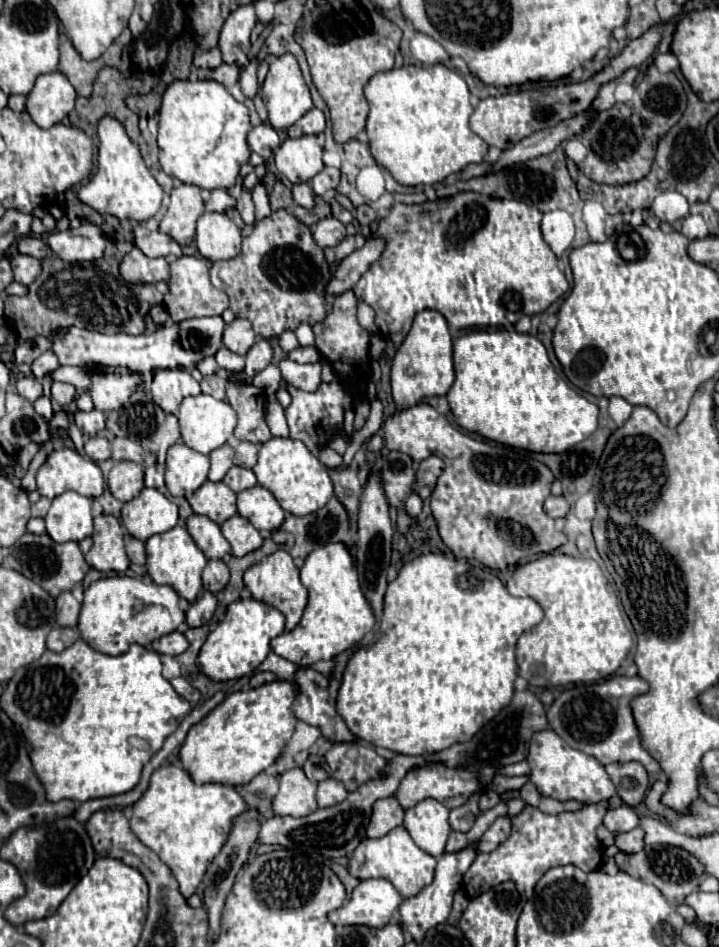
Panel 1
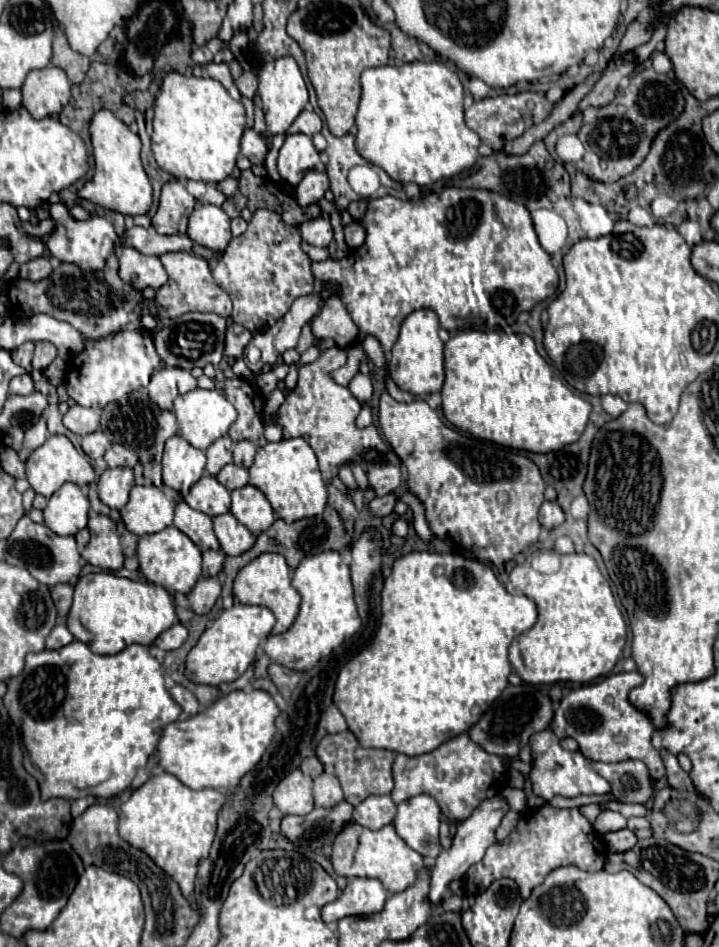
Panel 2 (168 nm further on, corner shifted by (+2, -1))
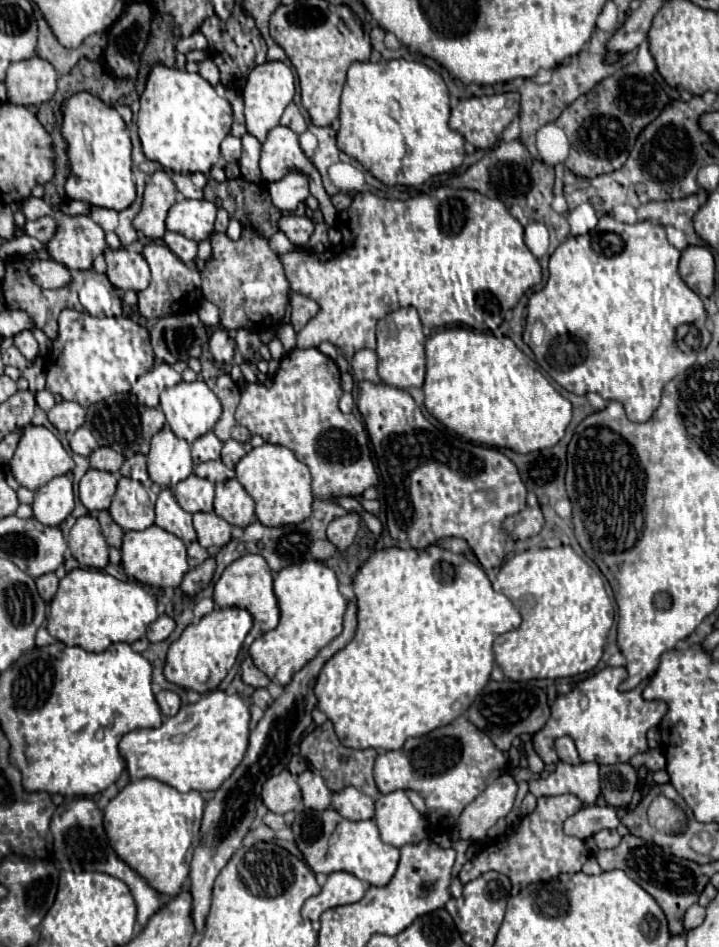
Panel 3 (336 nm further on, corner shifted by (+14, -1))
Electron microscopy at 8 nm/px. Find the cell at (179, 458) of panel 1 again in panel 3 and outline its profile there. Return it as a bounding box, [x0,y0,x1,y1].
[147,425,193,489]

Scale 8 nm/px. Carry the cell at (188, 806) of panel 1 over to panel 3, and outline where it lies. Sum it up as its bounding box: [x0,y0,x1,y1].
[105,779,205,897]

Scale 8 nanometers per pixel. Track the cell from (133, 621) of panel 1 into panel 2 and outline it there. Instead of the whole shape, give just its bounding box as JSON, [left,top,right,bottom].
[67,571,175,655]

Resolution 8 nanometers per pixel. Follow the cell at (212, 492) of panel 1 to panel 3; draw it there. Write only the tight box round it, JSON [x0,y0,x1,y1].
[173,475,215,513]

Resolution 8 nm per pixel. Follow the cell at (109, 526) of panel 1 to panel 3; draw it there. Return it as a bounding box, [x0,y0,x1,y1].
[69,515,109,569]

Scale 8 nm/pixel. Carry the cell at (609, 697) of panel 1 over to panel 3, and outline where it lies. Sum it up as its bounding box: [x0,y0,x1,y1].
[533,667,665,765]

